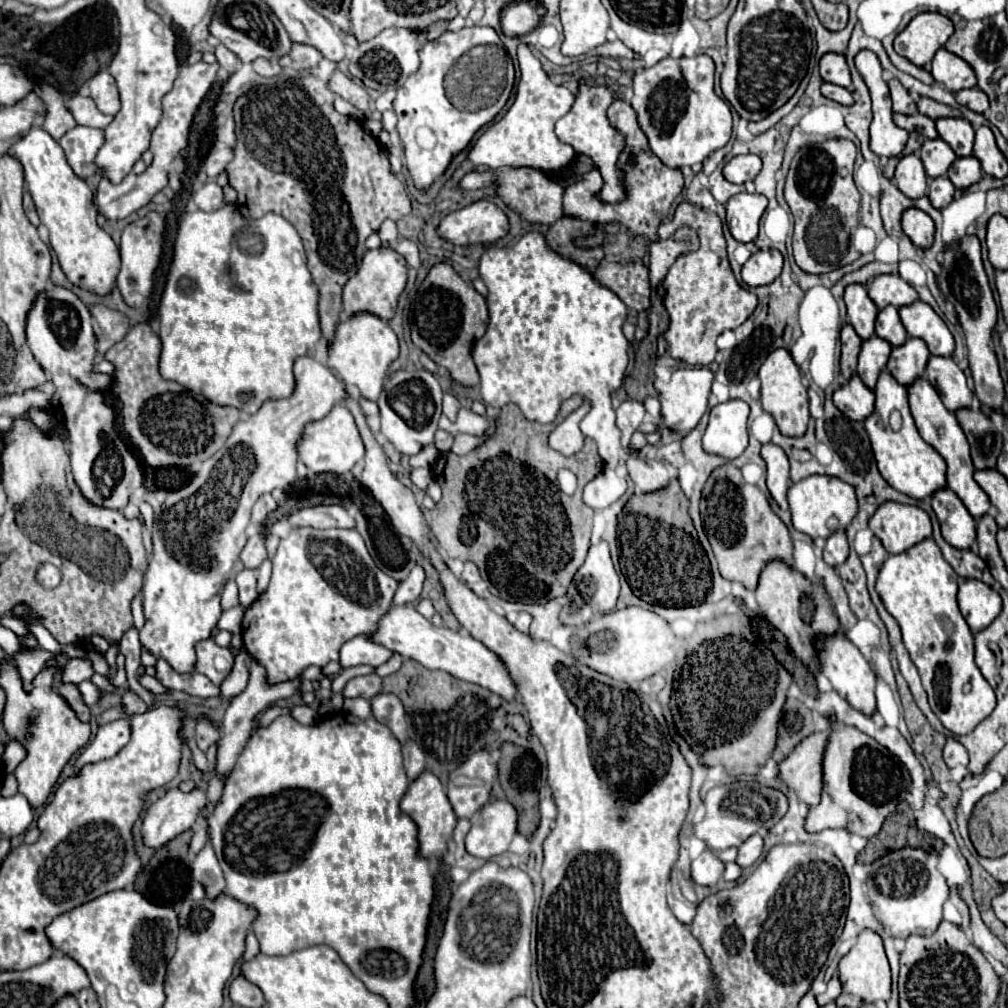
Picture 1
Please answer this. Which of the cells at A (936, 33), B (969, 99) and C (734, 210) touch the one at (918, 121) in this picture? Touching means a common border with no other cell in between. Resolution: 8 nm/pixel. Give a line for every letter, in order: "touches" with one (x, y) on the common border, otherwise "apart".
A: apart
B: apart
C: apart

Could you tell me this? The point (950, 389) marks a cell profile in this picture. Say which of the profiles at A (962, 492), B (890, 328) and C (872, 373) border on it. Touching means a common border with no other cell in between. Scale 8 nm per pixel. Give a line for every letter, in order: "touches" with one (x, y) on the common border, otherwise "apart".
A: touches (938, 396)
B: apart
C: apart

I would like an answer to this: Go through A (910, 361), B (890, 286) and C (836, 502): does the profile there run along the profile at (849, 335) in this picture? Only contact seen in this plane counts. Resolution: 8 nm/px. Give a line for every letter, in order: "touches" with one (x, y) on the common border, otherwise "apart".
A: apart
B: apart
C: apart

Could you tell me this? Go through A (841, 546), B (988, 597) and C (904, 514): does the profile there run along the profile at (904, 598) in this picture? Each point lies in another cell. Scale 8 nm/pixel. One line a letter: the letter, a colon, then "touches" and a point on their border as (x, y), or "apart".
A: apart
B: touches (960, 609)
C: touches (910, 547)

